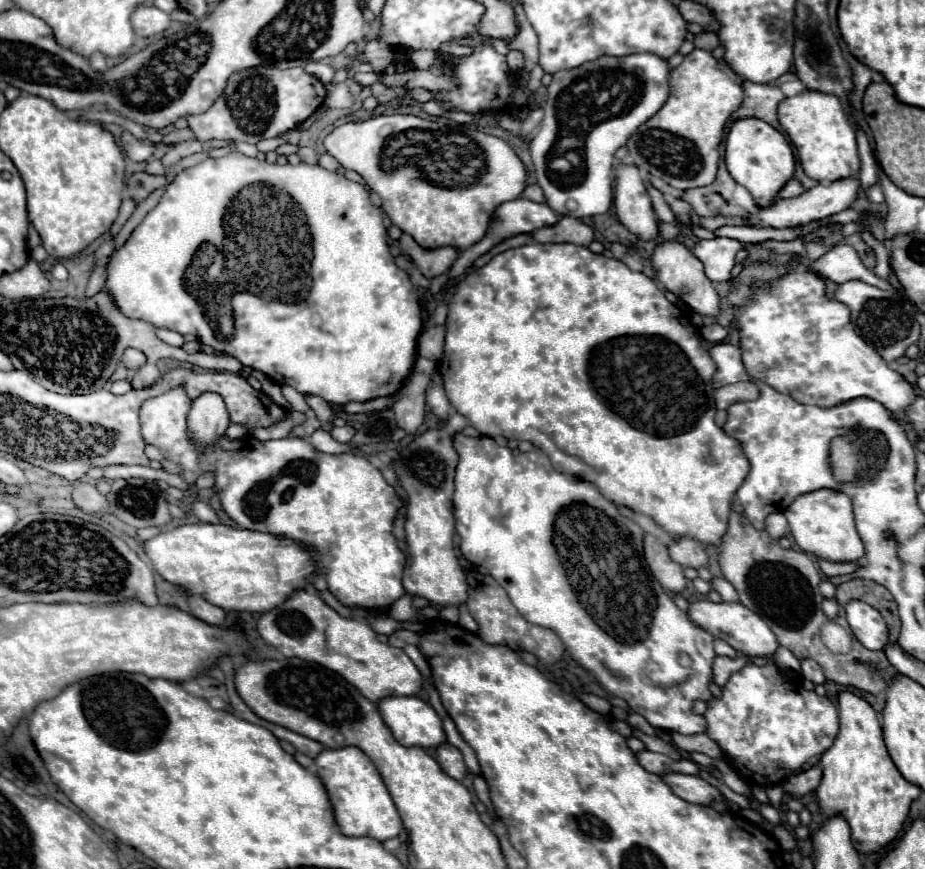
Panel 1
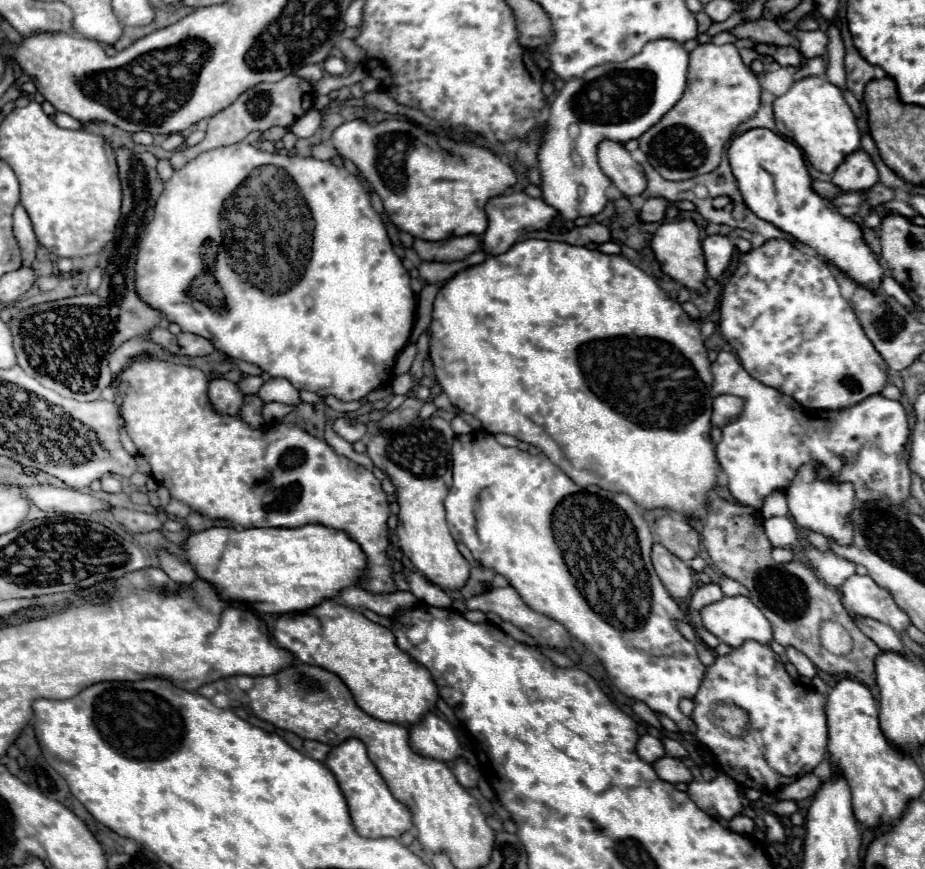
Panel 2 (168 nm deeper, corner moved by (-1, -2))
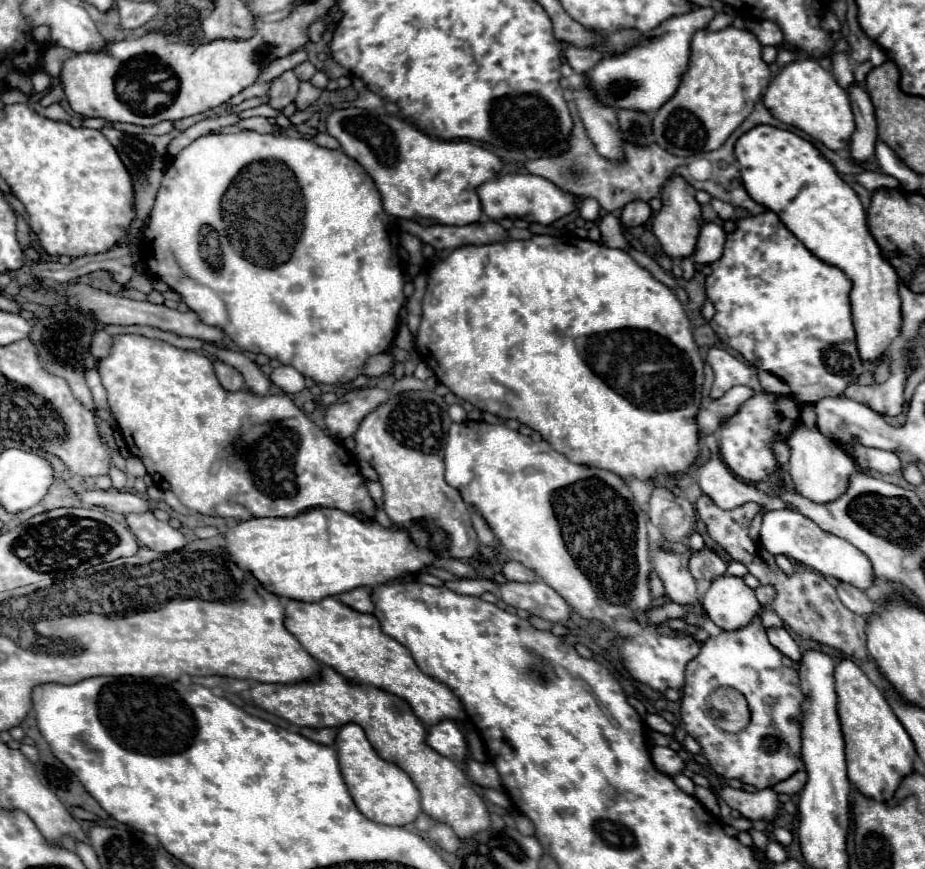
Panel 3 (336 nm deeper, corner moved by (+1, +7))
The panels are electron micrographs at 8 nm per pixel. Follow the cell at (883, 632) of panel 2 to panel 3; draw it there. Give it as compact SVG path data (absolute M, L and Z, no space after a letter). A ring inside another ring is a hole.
M838 583L836 587L840 601L856 615L862 617L870 617L876 613L876 605L868 599L868 595L864 591L858 591L856 587L850 587L848 583Z

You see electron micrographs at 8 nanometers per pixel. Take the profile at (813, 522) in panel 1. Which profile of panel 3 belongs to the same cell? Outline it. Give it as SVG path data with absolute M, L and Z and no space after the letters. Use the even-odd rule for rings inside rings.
M800 423L788 435L786 443L790 447L788 473L790 473L790 479L794 483L794 489L802 497L824 505L824 503L836 501L838 497L842 497L846 493L848 483L850 483L850 475L854 475L856 465L854 465L852 457L848 453L844 453L832 439L828 439L820 431L808 429Z

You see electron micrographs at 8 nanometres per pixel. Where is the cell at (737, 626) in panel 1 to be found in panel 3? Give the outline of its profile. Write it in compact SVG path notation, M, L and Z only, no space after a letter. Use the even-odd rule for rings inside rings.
M732 575L716 577L702 601L704 613L724 631L736 631L750 625L760 611L754 591Z

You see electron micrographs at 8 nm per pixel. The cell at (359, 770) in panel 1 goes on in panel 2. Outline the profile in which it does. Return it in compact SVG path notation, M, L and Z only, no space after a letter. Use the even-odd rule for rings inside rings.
M350 738L350 740L334 746L326 758L326 766L338 778L340 790L346 796L346 802L350 808L354 828L360 836L366 836L366 838L382 838L382 836L400 838L406 830L410 830L414 826L408 806L392 796L384 778L378 774L378 770L370 762L370 758L366 754L366 746L358 738Z

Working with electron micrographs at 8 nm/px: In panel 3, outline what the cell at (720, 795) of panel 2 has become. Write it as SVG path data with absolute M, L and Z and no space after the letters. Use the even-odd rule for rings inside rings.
M720 783L716 787L718 797L730 807L740 811L746 819L758 821L758 819L774 819L776 811L778 811L778 797L772 789L762 789L756 793L748 793L748 791L740 791L740 789L732 789L726 783Z

